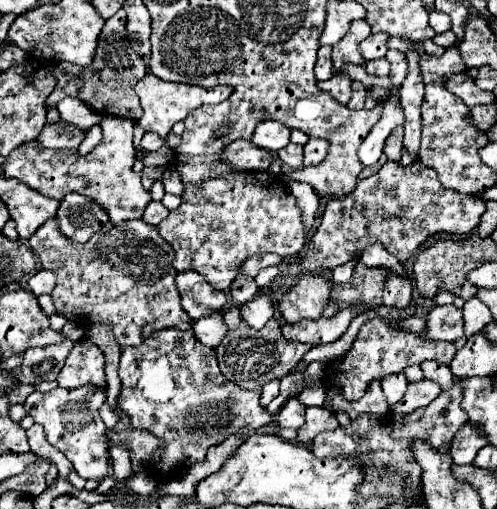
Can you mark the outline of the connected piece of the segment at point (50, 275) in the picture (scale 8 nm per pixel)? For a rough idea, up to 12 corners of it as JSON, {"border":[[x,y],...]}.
{"border":[[41,269],[27,281],[35,295],[51,293],[55,271]]}

